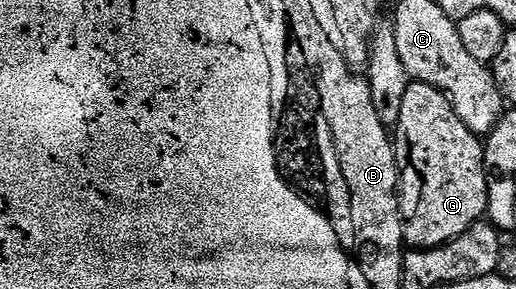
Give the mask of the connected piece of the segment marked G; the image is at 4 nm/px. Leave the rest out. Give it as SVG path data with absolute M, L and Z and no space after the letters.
M408 82L405 89L405 101L401 101L401 117L393 128L393 142L396 152L408 151L411 154L411 171L419 178L419 200L415 203L411 215L406 216L403 224L403 241L408 248L428 251L445 245L474 223L487 215L487 184L489 172L485 162L485 147L480 136L475 135L457 117L451 100L427 83Z

